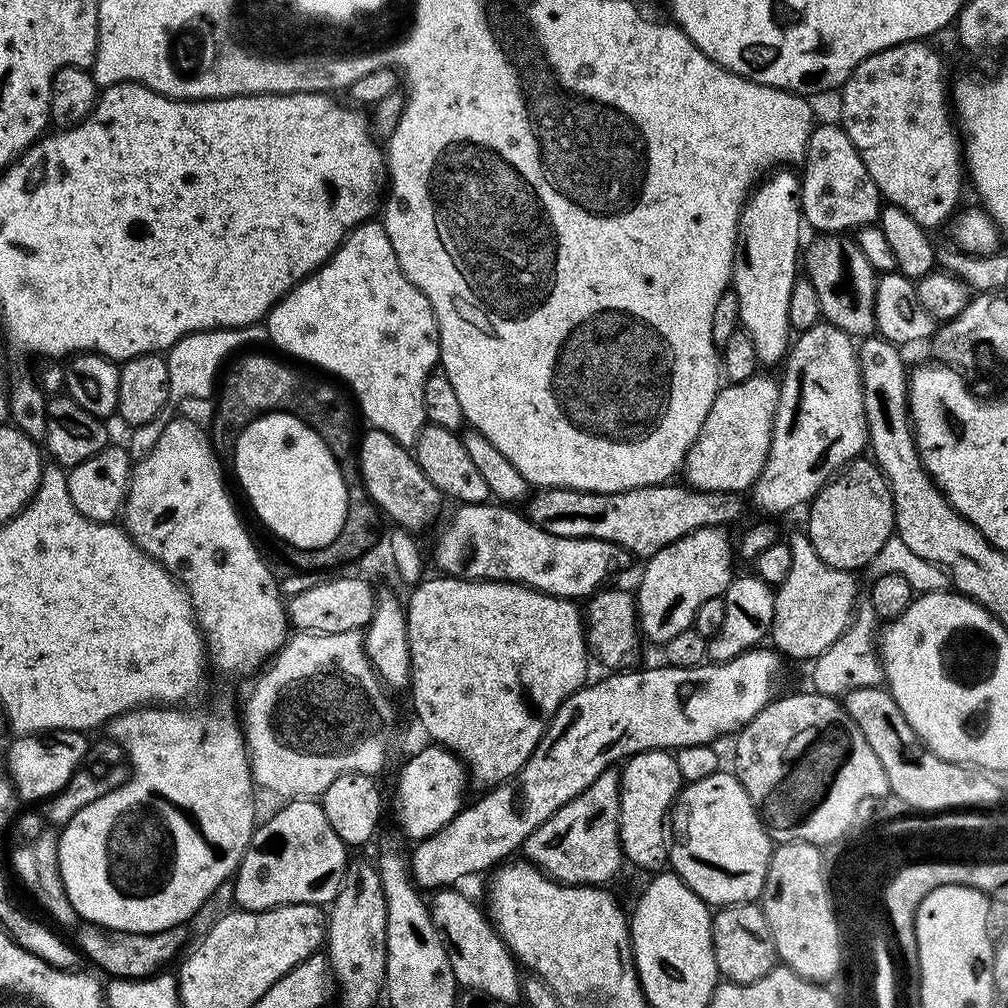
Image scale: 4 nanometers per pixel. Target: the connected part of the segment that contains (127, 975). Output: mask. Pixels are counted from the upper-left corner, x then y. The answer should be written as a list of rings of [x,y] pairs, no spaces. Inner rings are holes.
[[[175,924],[157,932],[119,932],[109,928],[84,926],[84,929],[77,934],[76,940],[79,951],[88,952],[89,962],[97,964],[105,972],[106,977],[141,980],[156,975],[165,967],[163,964],[170,963],[180,951],[183,953],[184,943],[190,940],[190,932],[184,924]],[[172,936],[176,936],[173,944]]]

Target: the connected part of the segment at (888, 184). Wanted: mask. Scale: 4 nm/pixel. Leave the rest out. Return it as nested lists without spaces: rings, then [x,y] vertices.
[[[911,40],[910,42],[902,42],[898,46],[890,46],[881,52],[870,54],[870,58],[863,60],[850,74],[850,78],[845,82],[844,87],[839,89],[840,118],[838,120],[844,132],[849,136],[850,142],[853,143],[854,149],[861,156],[862,162],[865,163],[866,170],[873,178],[881,197],[891,207],[906,210],[906,214],[910,214],[910,218],[914,218],[914,222],[918,222],[918,226],[935,230],[939,224],[944,223],[945,225],[948,221],[951,221],[957,211],[958,205],[956,203],[960,200],[960,183],[965,183],[966,172],[962,167],[962,152],[958,147],[958,132],[954,127],[953,117],[950,115],[950,100],[946,95],[946,84],[944,88],[944,60],[928,44],[931,43],[924,40]]]

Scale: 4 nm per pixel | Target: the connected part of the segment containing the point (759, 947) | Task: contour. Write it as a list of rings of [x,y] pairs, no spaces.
[[[756,902],[721,907],[712,917],[712,945],[717,973],[733,984],[758,982],[778,964],[772,931]]]

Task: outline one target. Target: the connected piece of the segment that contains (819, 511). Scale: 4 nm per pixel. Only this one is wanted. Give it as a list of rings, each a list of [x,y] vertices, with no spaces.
[[[857,458],[845,464],[812,497],[807,509],[806,535],[818,558],[843,572],[855,573],[863,570],[870,558],[894,535],[896,527],[894,502],[888,481],[871,459],[864,459]]]

